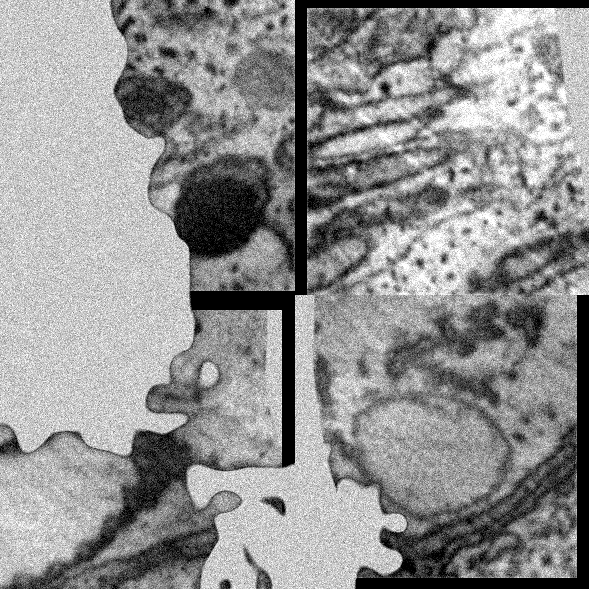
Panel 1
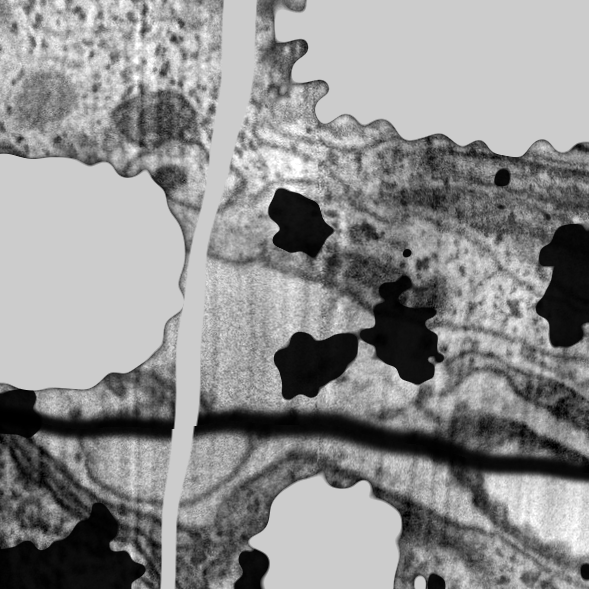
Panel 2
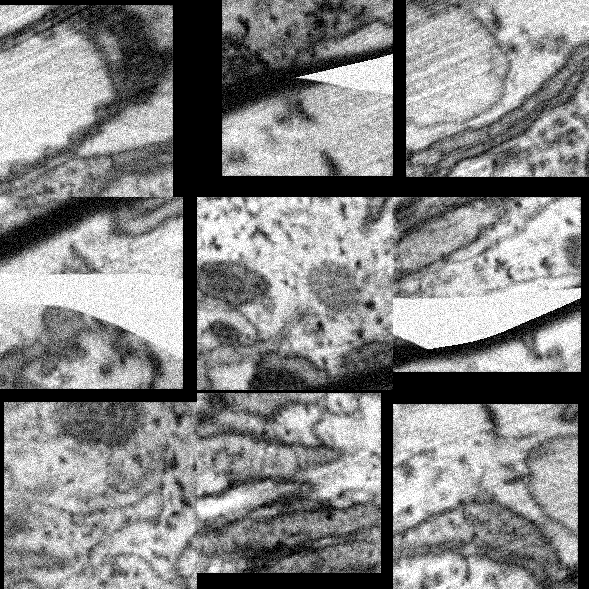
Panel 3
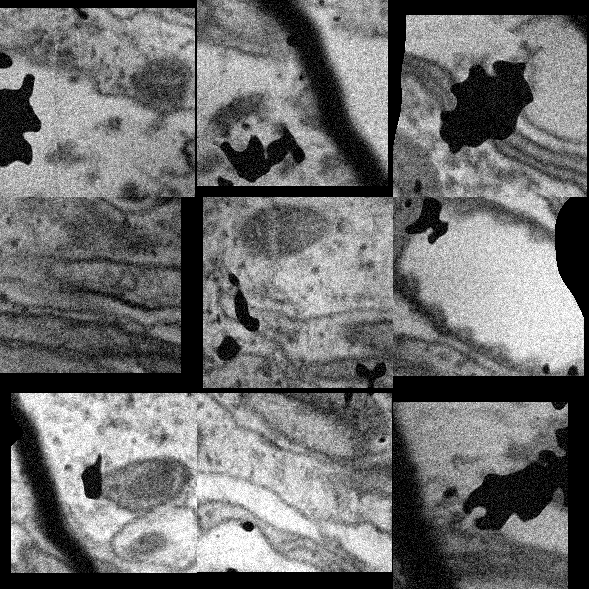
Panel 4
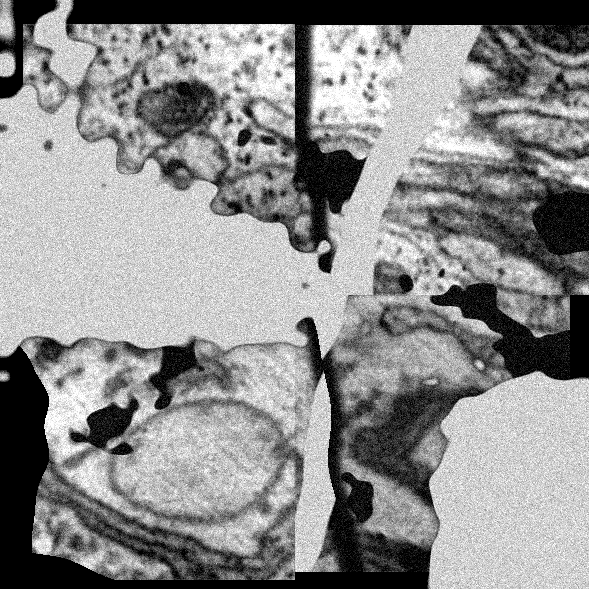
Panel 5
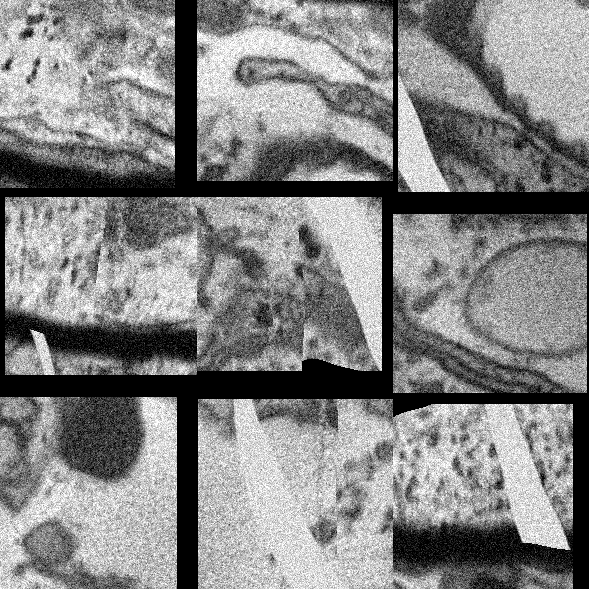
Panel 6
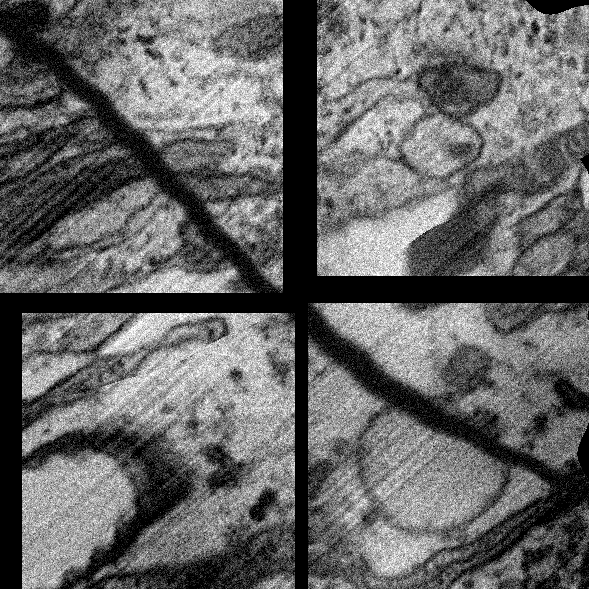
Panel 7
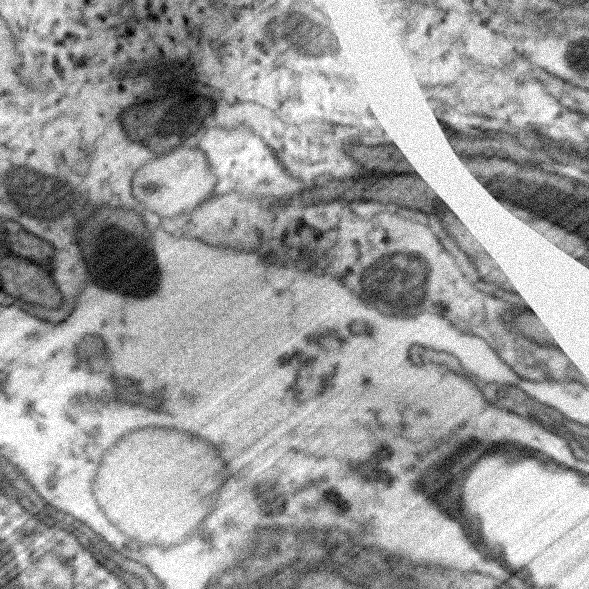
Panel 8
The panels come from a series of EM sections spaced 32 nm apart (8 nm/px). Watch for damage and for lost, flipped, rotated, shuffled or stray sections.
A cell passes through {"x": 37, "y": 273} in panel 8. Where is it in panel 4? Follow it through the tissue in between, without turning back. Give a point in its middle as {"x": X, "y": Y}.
{"x": 240, "y": 15}

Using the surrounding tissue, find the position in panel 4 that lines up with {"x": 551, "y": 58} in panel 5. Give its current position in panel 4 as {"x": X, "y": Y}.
{"x": 116, "y": 204}

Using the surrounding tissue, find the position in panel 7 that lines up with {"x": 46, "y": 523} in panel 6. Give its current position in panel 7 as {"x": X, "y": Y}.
{"x": 469, "y": 346}

